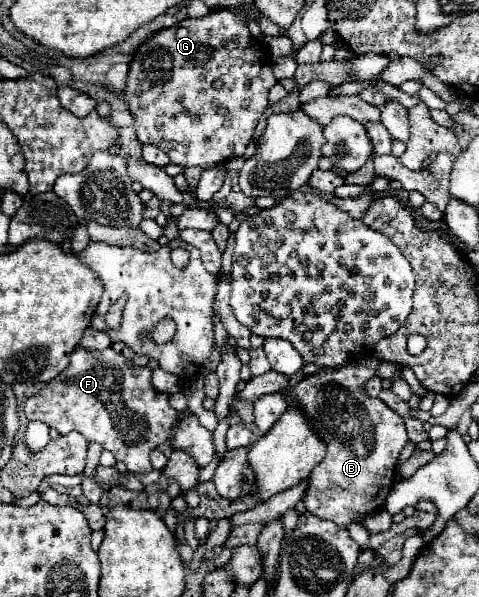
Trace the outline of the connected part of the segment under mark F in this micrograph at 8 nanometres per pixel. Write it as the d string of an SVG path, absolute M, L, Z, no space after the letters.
M109 346L105 350L77 348L69 366L25 402L25 416L27 420L45 422L59 434L75 430L125 462L131 474L147 474L153 470L149 452L171 438L181 412L171 408L169 394L153 388L149 366L137 368Z

